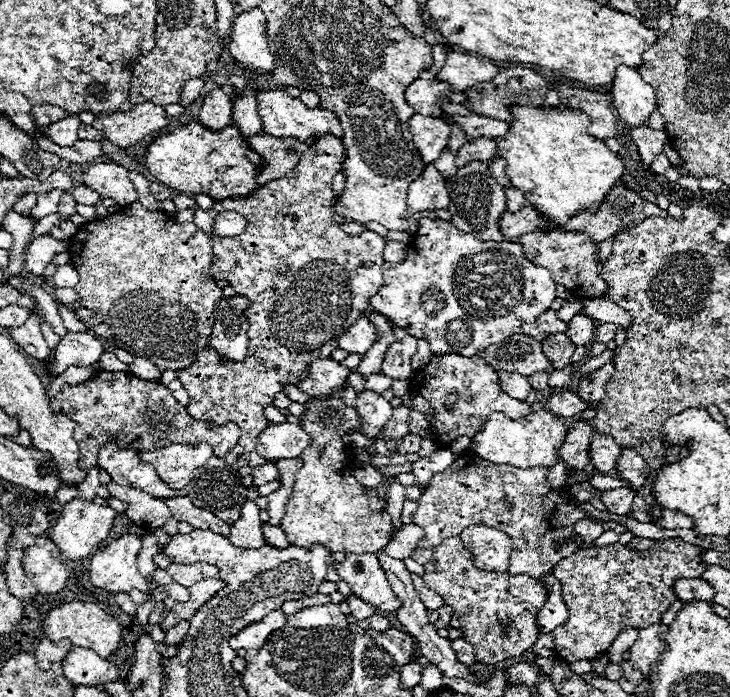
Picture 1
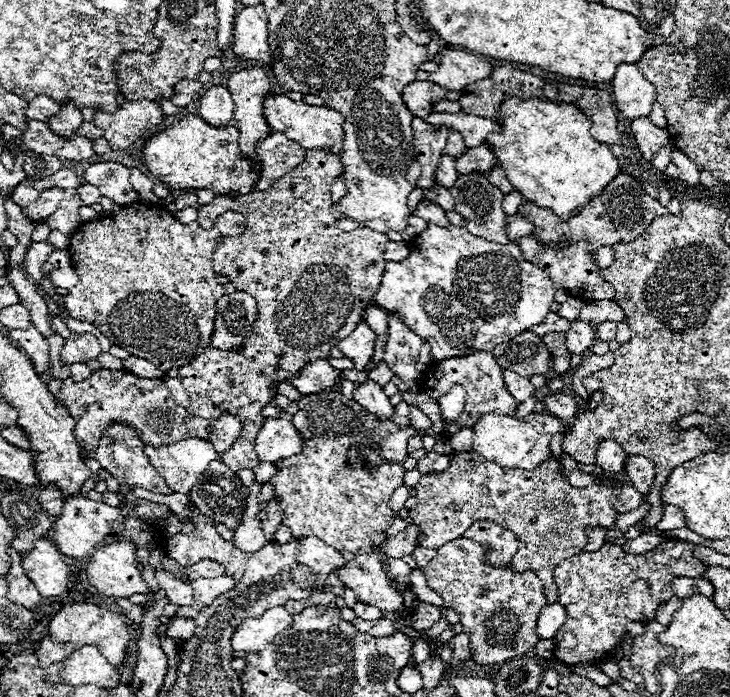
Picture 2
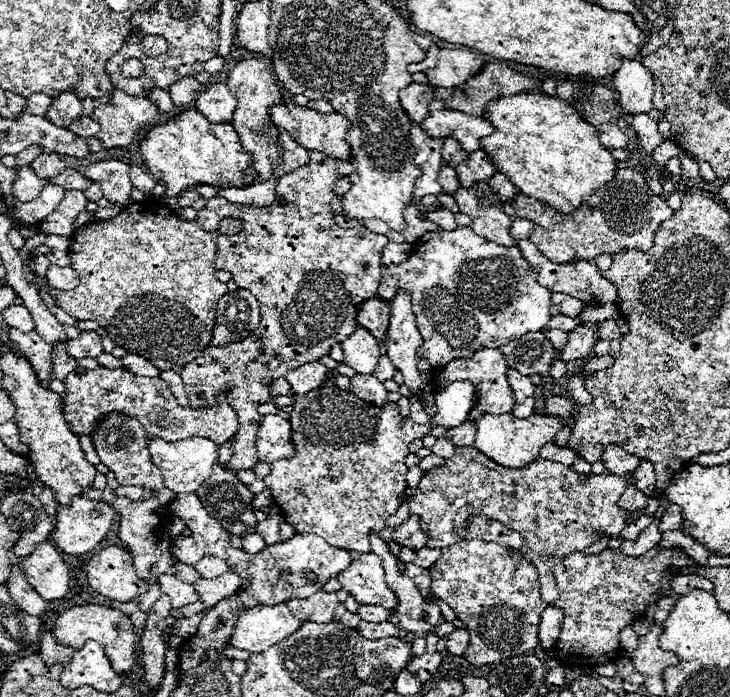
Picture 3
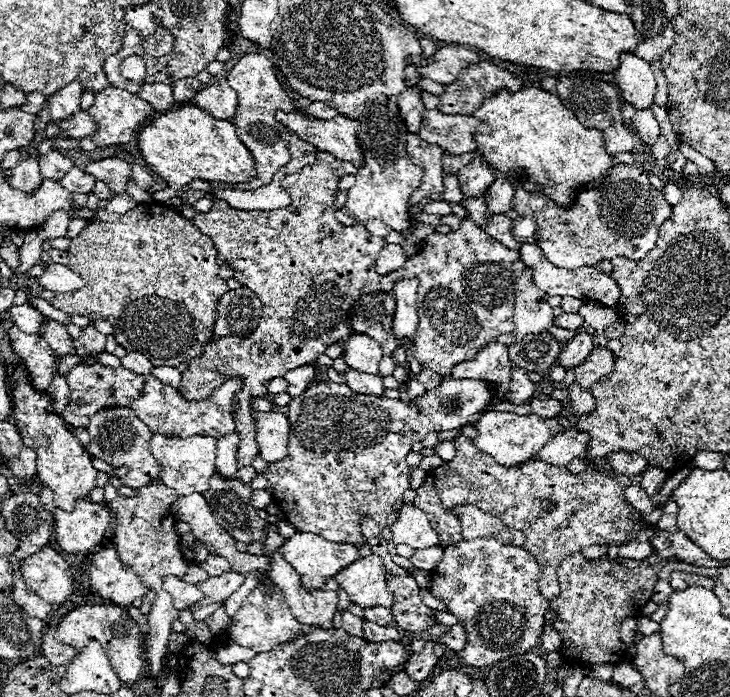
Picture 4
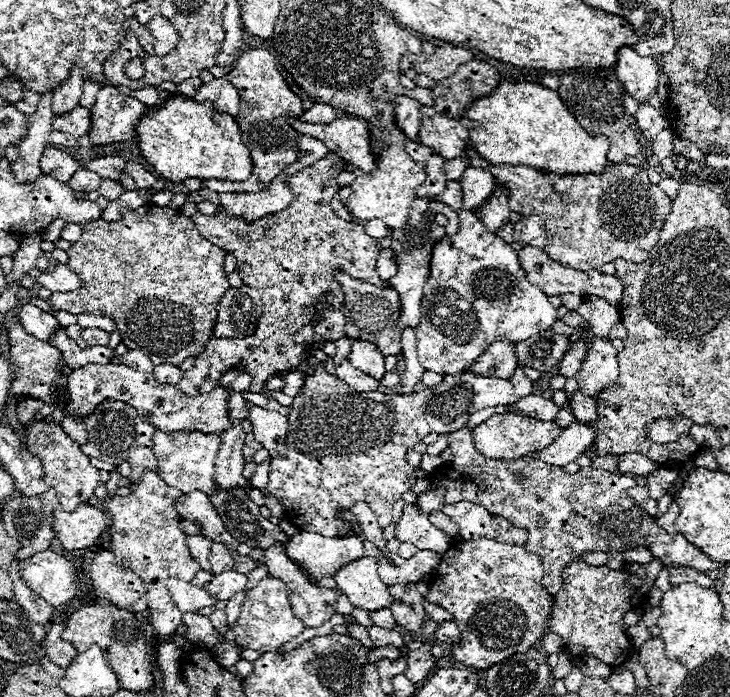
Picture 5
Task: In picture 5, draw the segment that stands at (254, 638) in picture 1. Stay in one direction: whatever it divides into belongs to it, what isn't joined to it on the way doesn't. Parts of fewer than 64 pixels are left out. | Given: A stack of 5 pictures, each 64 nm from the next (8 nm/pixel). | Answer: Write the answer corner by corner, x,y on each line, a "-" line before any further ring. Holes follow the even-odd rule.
268,576
268,578
260,580
252,590
246,592
246,600
240,610
240,616
230,626
230,630
236,634
236,644
250,648
250,650
258,650
258,652
274,652
282,644
294,640
298,634
302,634
304,624
294,616
284,584
278,578

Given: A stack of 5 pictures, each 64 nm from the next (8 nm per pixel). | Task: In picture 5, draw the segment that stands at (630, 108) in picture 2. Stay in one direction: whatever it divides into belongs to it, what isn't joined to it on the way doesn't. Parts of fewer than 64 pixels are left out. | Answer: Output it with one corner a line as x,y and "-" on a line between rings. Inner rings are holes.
620,48
616,62
616,78
624,86
626,94
630,94
638,104
650,100
658,86
658,66
652,58
644,58
636,54
634,48

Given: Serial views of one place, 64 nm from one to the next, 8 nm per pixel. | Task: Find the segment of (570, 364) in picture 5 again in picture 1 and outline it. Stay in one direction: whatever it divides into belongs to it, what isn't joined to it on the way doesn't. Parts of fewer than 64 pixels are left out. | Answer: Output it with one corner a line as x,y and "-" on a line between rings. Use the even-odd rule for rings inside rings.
576,314
570,322
568,322
568,336
576,346
584,346
588,342
594,342
594,320
590,316
584,314

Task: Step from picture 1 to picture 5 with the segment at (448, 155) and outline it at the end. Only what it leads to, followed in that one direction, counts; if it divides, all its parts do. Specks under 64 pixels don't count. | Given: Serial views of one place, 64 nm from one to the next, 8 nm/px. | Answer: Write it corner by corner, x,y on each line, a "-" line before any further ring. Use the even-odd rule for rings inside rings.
448,180
448,188
438,196
440,202
452,206
454,210
460,210
462,208
462,188
456,180

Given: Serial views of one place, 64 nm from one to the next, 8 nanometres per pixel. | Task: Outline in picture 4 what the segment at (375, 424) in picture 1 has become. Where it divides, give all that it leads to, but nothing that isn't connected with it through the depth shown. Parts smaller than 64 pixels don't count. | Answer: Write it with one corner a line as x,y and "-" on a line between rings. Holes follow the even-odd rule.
350,370
344,374
344,378
346,378
346,384
352,388
352,392
370,394
370,396
382,396
384,394
384,386
382,386
380,376
370,376
370,374

